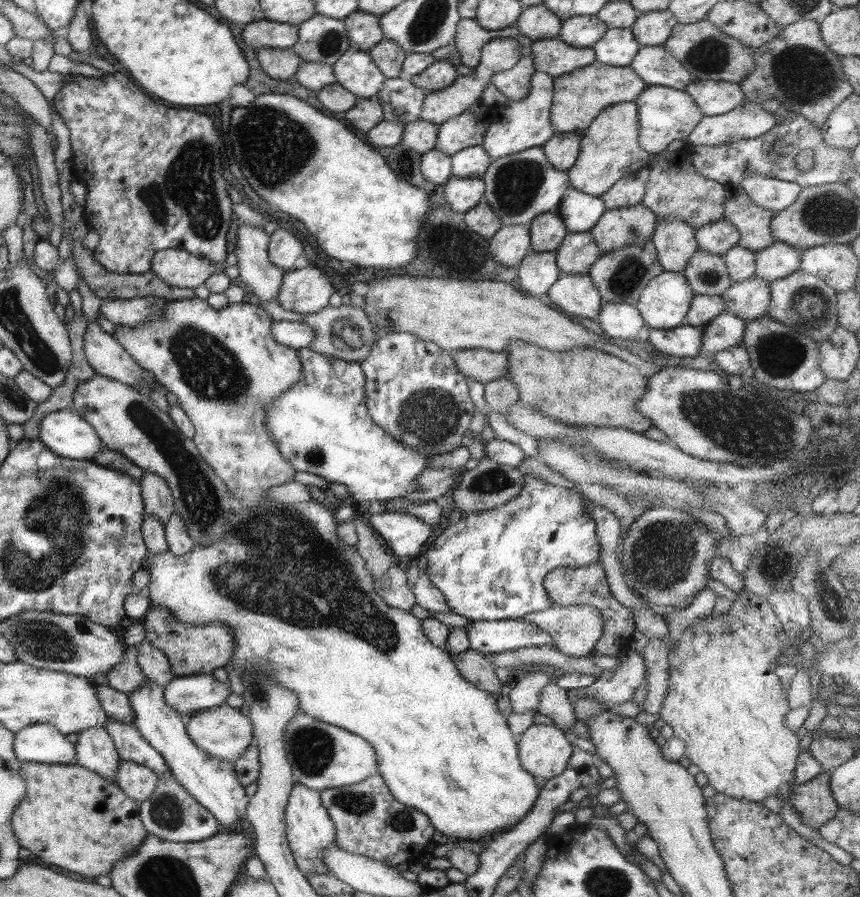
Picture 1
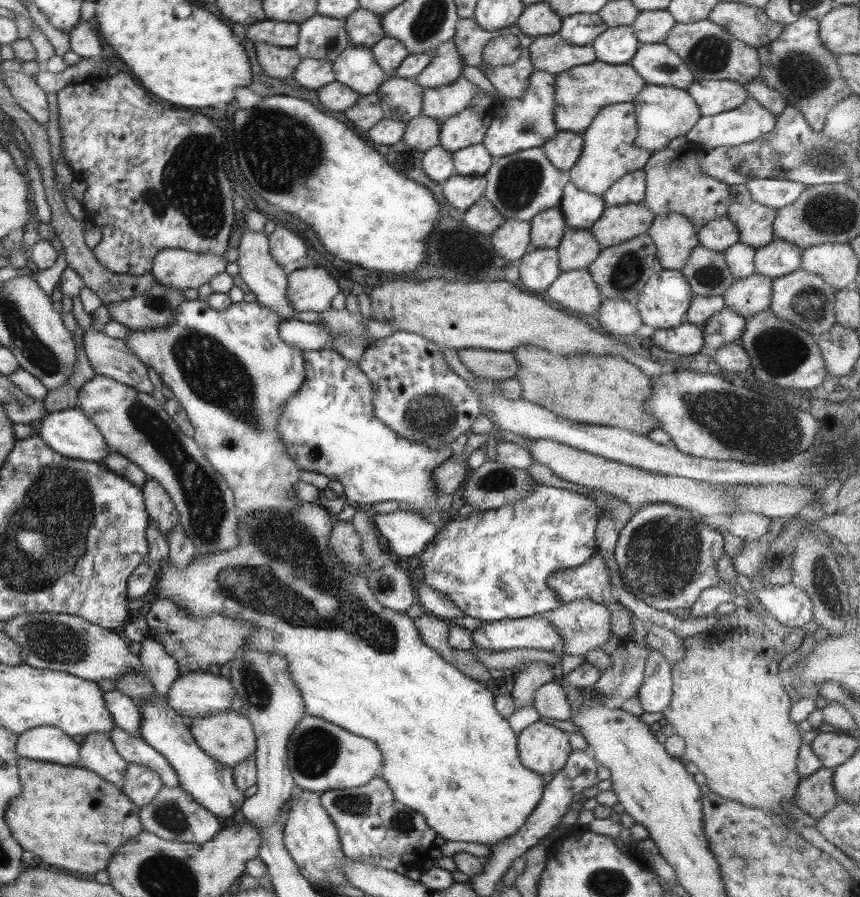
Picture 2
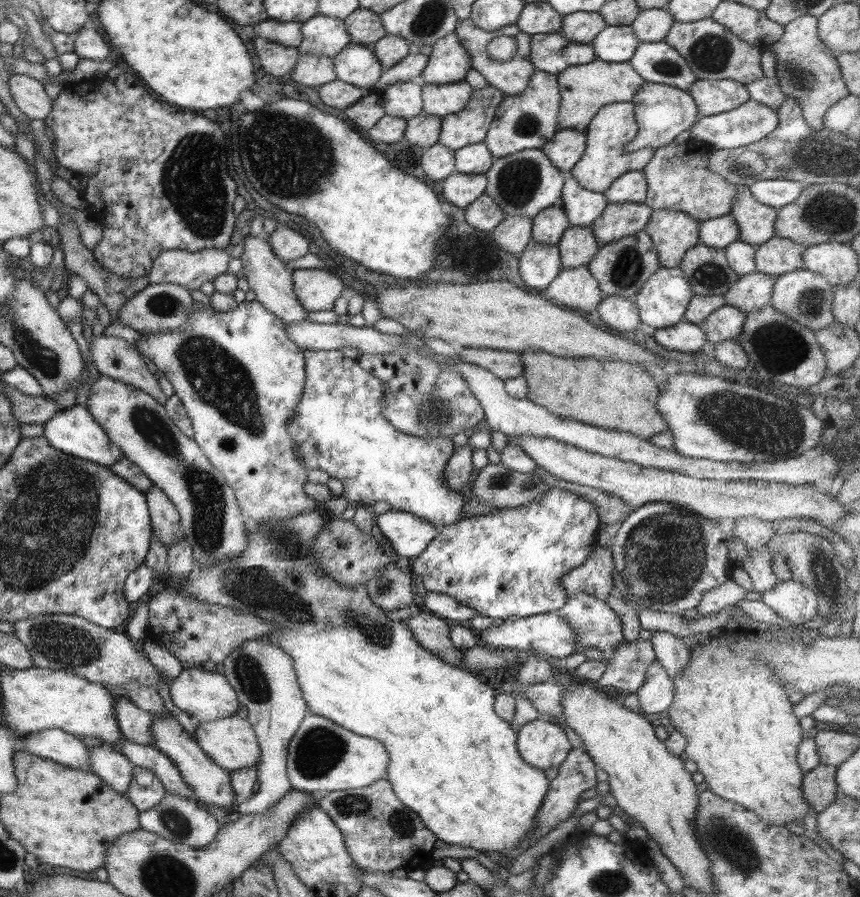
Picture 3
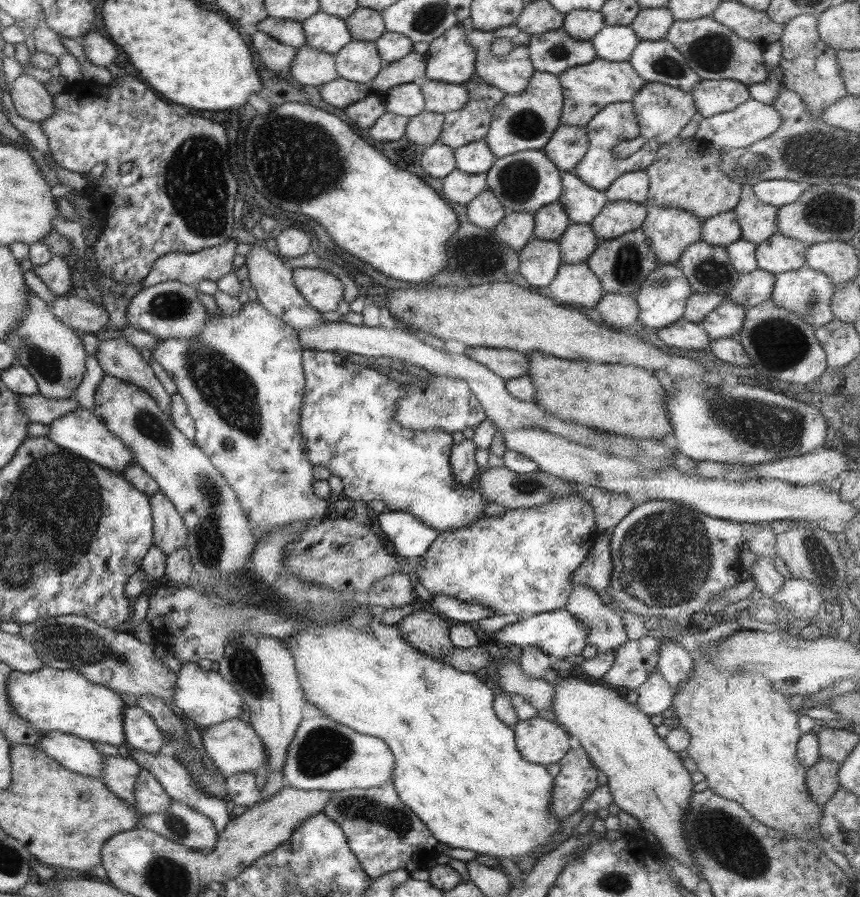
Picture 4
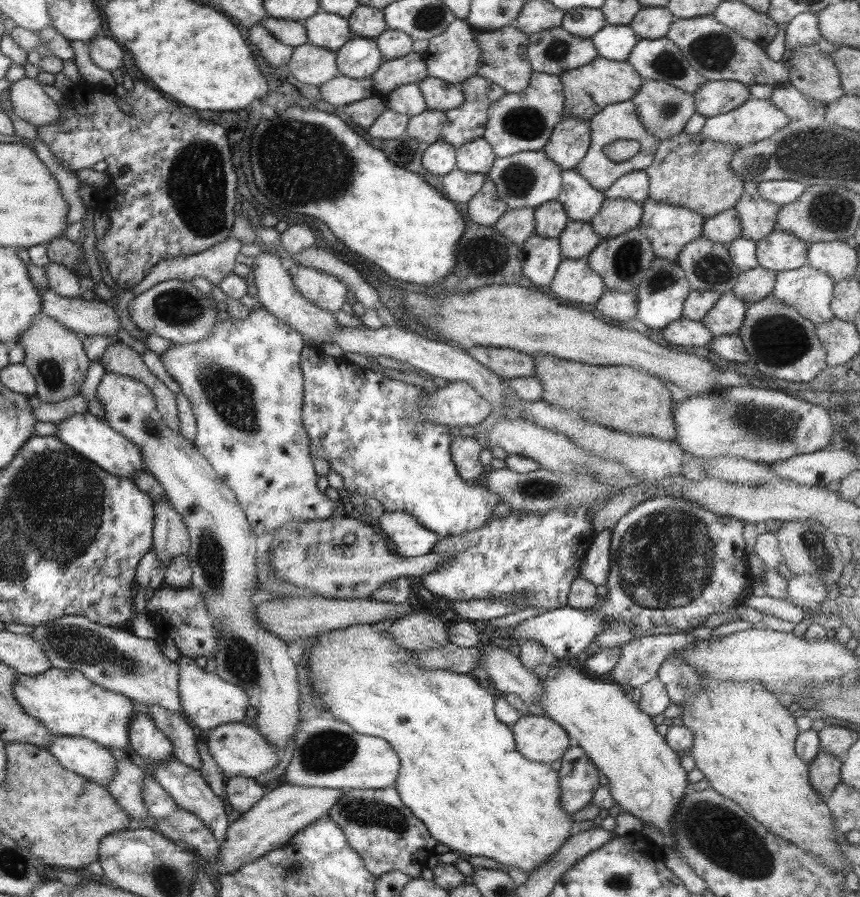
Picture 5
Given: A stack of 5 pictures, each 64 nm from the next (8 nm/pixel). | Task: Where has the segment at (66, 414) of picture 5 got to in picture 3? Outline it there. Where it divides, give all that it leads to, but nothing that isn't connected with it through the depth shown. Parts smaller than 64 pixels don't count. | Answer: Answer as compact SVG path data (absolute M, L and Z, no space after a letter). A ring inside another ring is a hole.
M1 382L1 393L5 397L9 397L12 415L17 418L17 421L21 422L21 425L34 424L42 426L51 418L50 416L53 413L65 409L55 405L55 398L45 399L43 396L31 397L21 394L15 388L7 386L5 382Z

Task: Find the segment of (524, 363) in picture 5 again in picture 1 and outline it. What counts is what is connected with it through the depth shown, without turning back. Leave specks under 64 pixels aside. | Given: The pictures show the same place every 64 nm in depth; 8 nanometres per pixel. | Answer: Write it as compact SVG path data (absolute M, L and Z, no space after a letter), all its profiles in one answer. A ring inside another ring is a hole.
M482 348L471 350L452 351L449 353L450 358L456 363L456 370L464 377L471 380L477 380L479 383L487 383L507 376L507 354L505 351L489 352Z

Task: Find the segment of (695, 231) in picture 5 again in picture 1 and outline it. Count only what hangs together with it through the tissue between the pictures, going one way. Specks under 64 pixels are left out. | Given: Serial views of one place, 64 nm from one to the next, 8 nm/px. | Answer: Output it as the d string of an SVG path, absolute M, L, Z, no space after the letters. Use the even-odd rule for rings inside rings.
M675 218L657 220L650 241L656 248L656 260L665 272L681 272L698 250L694 228Z

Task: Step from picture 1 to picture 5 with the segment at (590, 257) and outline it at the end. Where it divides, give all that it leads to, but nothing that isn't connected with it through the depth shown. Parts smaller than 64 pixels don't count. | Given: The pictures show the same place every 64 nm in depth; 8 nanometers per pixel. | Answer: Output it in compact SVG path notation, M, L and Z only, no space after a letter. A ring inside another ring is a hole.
M569 220L556 238L563 259L577 260L586 257L601 241L589 222Z

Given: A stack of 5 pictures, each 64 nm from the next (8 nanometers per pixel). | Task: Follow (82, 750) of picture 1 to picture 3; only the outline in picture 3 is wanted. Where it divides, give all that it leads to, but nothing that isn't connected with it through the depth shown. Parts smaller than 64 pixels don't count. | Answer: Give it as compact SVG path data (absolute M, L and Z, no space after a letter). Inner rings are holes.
M103 742L100 746L89 747L88 760L93 774L99 776L115 792L126 796L134 765L114 745Z

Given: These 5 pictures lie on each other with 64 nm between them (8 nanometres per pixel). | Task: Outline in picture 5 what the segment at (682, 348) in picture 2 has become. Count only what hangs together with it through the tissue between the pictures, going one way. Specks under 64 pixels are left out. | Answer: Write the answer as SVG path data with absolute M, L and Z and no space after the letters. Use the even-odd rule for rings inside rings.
M682 316L661 330L661 336L677 346L707 347L713 338L711 331L700 321L687 320Z

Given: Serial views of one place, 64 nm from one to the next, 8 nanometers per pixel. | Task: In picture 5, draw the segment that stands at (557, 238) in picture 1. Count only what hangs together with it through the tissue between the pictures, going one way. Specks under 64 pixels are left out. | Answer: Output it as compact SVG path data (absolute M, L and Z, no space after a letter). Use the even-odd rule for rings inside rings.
M556 200L545 202L534 209L534 232L543 238L557 238L566 227L569 218Z

